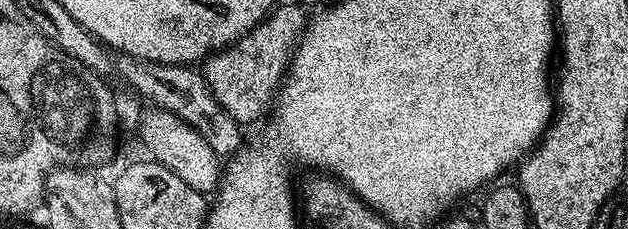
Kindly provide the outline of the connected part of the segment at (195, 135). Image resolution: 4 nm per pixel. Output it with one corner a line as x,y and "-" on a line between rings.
152,107
140,121
140,137
155,162
177,173
182,181
200,194
215,192
222,174
221,158
210,148
206,139
188,123
174,117
169,111

